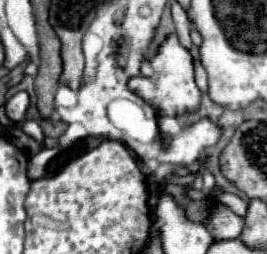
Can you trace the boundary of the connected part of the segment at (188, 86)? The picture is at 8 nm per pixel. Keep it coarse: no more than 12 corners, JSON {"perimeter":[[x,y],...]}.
{"perimeter":[[170,33],[128,89],[158,113],[200,109],[194,59]]}

